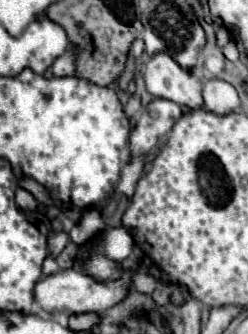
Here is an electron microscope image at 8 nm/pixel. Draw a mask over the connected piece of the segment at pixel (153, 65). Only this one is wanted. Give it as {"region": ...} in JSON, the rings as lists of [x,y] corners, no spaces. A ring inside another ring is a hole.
{"region":[[[154,54],[144,64],[144,82],[152,96],[172,100],[180,106],[202,108],[202,80],[194,70],[182,70],[170,54]]]}

